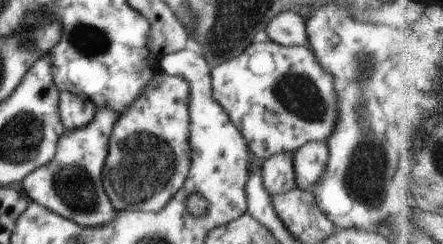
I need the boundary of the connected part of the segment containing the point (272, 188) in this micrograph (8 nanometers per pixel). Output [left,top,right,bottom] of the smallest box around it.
[260,153,295,197]

